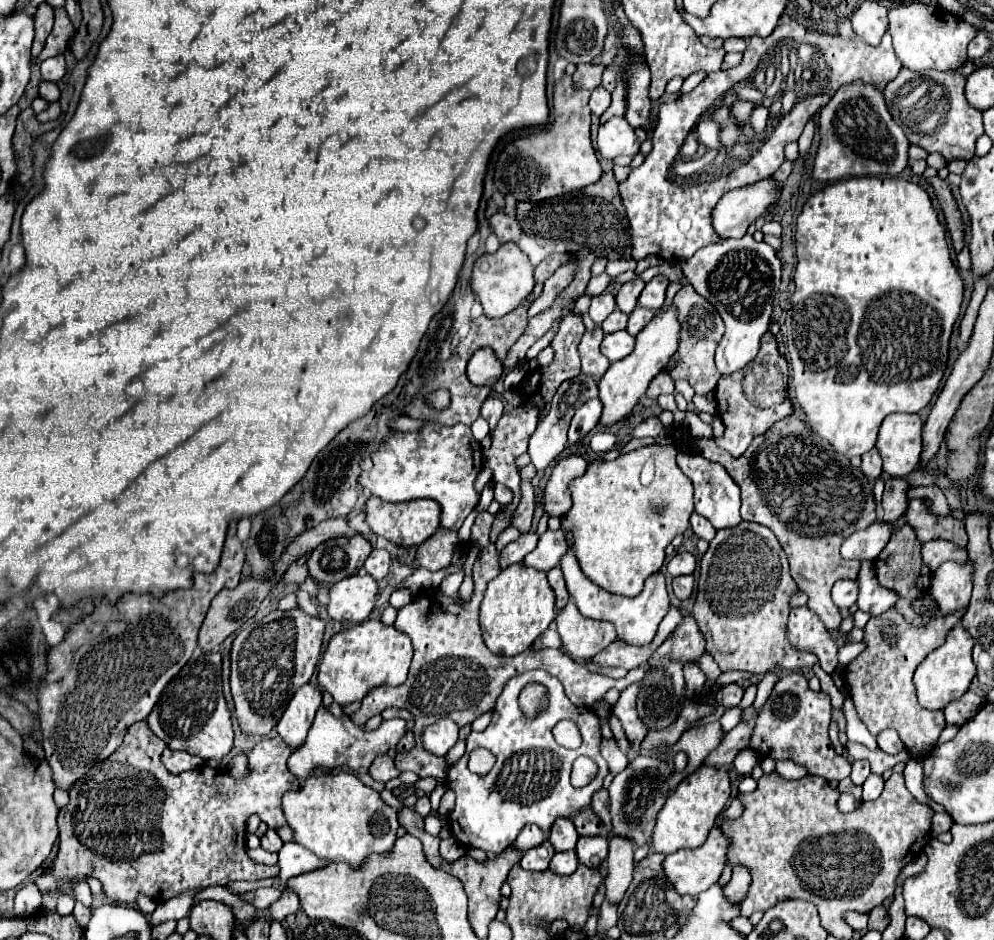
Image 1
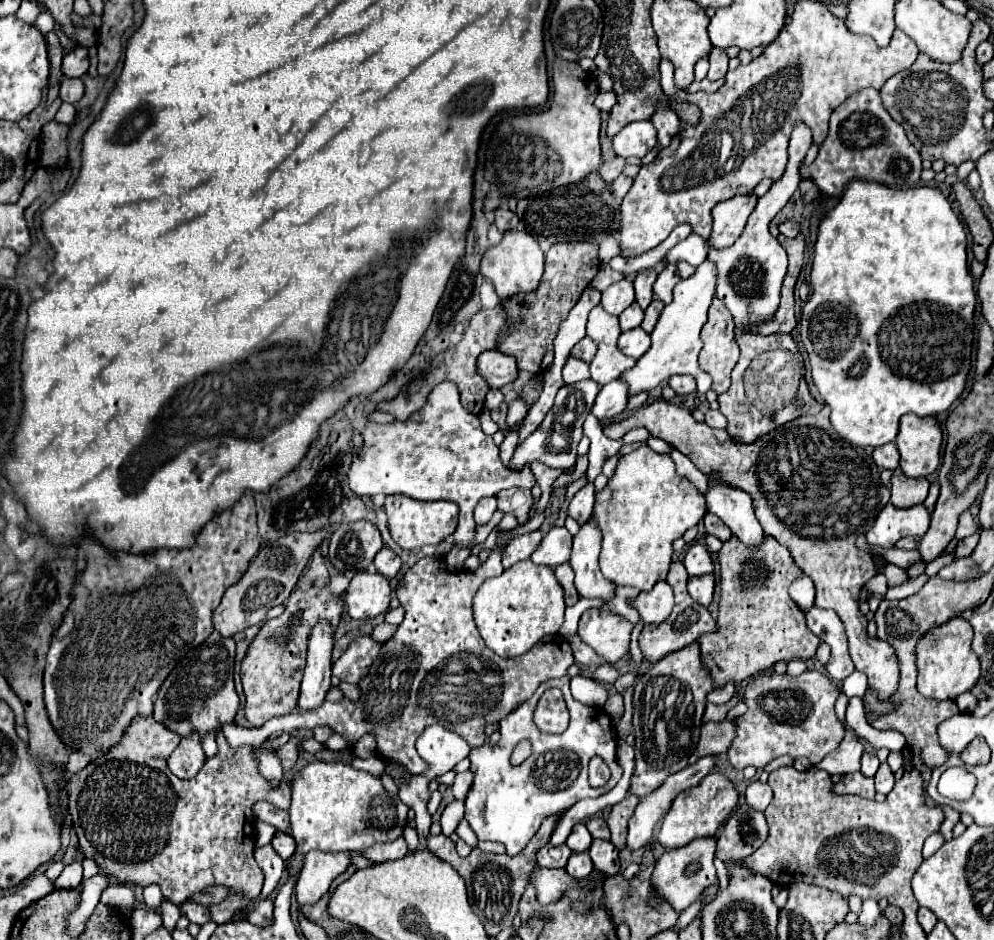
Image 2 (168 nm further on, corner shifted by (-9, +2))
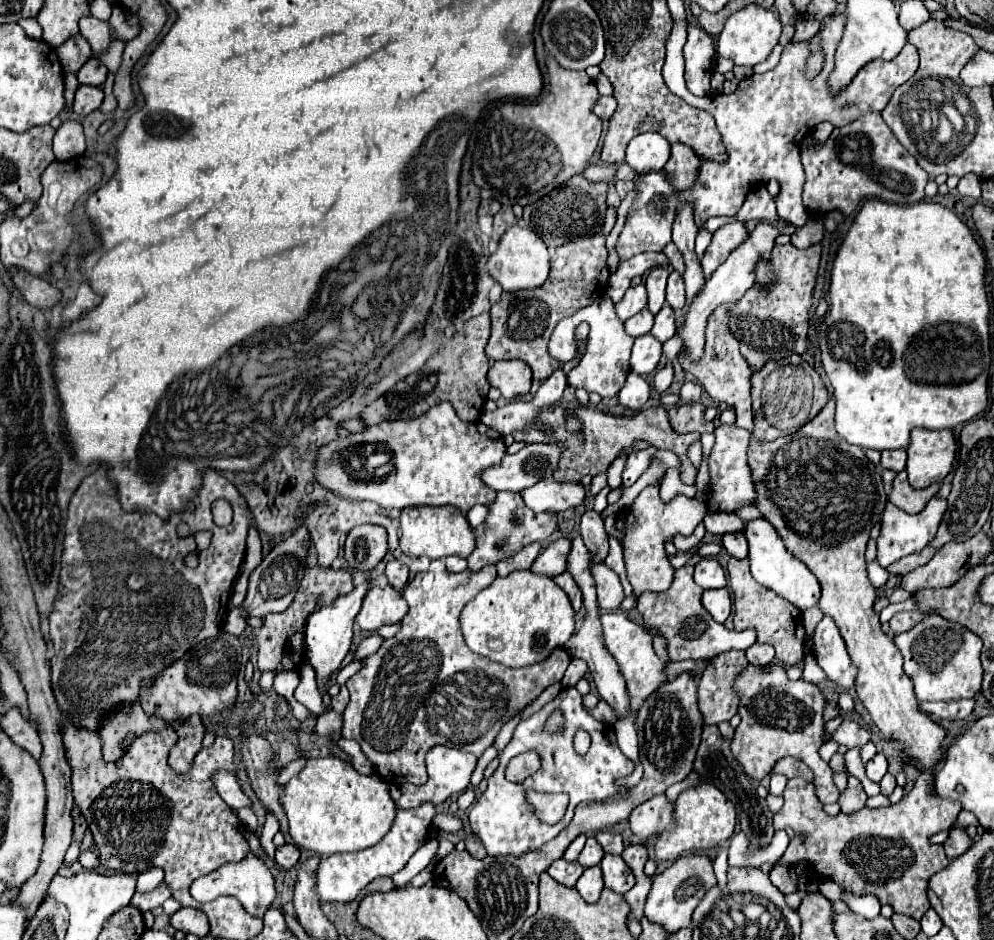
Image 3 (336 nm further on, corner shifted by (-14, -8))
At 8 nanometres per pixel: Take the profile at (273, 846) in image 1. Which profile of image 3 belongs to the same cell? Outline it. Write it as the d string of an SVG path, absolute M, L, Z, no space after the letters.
M283 845L283 847L277 847L275 851L275 863L279 867L283 867L285 871L295 867L299 861L299 849L295 845Z

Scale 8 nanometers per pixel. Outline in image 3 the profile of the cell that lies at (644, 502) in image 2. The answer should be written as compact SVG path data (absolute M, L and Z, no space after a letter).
M661 481L655 485L647 485L635 499L635 503L619 513L625 523L625 537L623 537L623 559L627 569L627 579L639 597L645 591L663 593L673 583L673 565L665 553L665 543L673 541L675 535L691 535L695 527L703 521L707 507L695 499L685 495L675 495L671 501L661 501L659 497Z

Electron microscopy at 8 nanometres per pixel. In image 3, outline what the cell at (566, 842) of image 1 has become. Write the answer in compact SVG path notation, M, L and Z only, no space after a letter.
M589 837L587 839L587 843L585 843L585 847L583 847L583 851L579 853L579 863L583 865L583 867L593 867L593 865L599 865L599 861L603 859L603 849L599 847L599 843L595 841L595 837Z

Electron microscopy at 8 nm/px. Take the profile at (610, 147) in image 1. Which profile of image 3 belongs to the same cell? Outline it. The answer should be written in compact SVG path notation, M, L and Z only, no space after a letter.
M641 133L627 145L625 161L637 171L661 171L669 159L669 143L659 133Z

